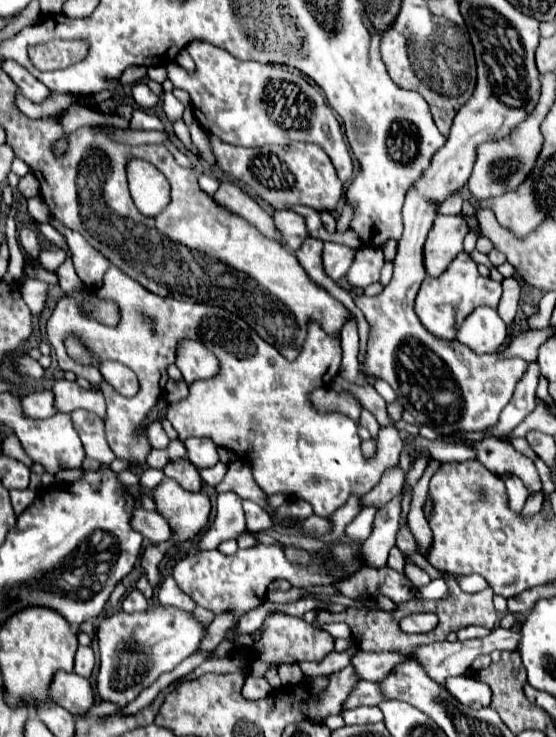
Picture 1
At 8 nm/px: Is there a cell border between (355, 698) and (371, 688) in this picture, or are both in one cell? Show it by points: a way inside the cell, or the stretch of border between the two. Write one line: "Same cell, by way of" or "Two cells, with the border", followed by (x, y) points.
Same cell, by way of (362, 690)

